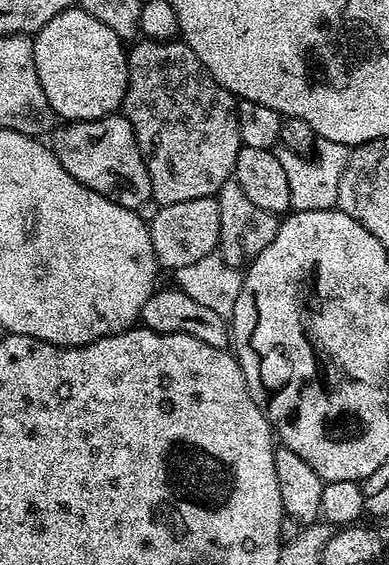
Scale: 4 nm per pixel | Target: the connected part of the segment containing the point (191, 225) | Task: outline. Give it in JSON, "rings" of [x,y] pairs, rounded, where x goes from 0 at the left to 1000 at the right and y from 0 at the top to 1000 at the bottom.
{"rings":[[[499,349],[499,356],[419,361],[409,372],[411,375],[386,388],[380,411],[396,434],[404,467],[414,474],[434,473],[450,481],[478,469],[499,469],[499,462],[548,450],[563,439],[571,396],[555,350]]]}

